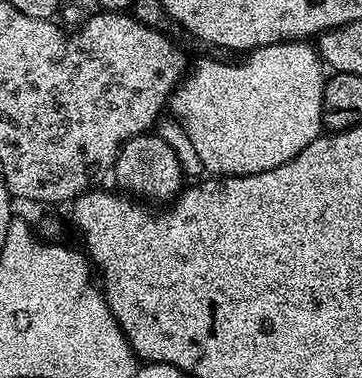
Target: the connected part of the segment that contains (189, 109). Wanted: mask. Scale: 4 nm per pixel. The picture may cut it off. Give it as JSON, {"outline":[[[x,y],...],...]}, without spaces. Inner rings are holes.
{"outline":[[[305,41],[272,43],[248,52],[246,63],[220,63],[205,59],[188,72],[187,78],[169,98],[172,118],[191,137],[206,172],[213,177],[254,175],[290,163],[296,155],[322,134],[321,98],[326,72],[316,46]]]}

